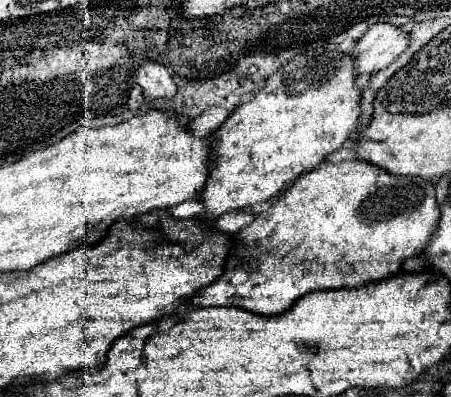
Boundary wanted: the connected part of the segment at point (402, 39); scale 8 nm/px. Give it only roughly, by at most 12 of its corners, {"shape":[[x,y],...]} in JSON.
{"shape":[[373,24],[353,48],[357,74],[375,74],[409,48],[409,32]]}

